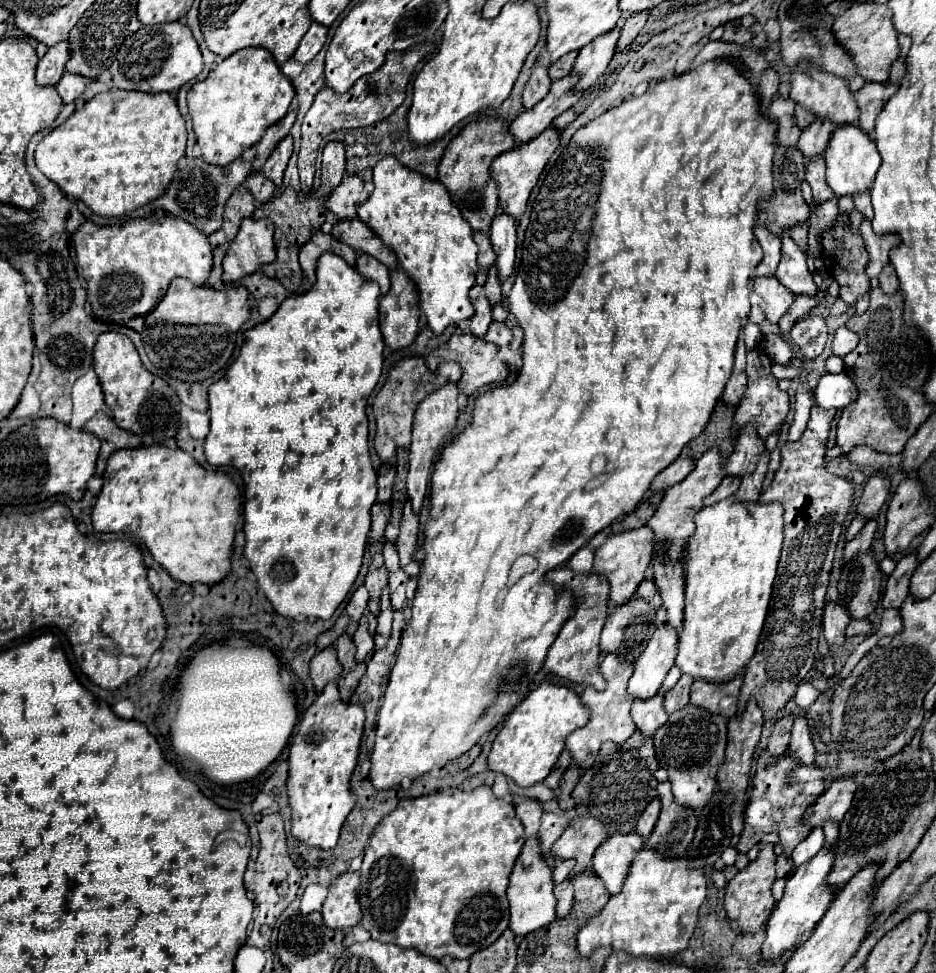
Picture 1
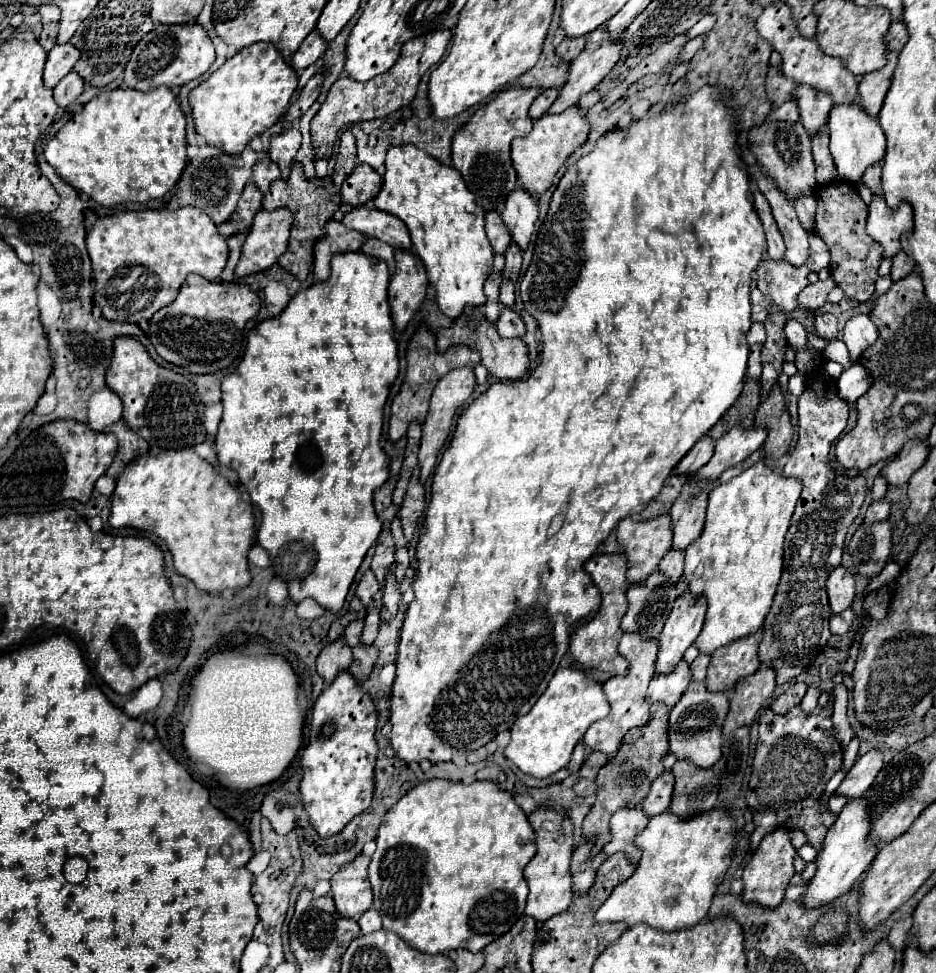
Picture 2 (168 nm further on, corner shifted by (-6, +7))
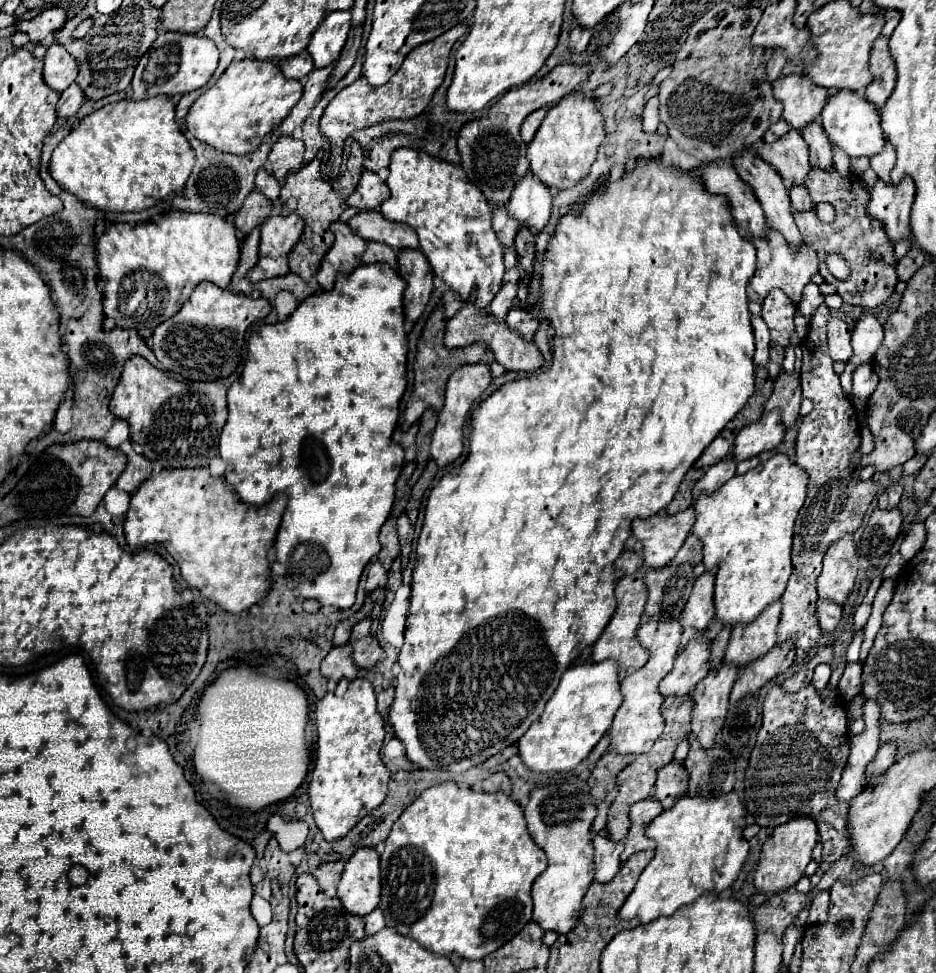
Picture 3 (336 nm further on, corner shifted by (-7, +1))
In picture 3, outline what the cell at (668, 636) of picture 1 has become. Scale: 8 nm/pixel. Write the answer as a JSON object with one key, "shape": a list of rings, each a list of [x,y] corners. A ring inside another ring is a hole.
{"shape":[[[706,571],[700,575],[694,583],[694,589],[684,605],[684,611],[680,615],[682,623],[682,639],[678,653],[696,637],[704,633],[708,623],[714,617],[714,603],[712,603],[712,587],[714,587],[714,575],[712,571]]]}

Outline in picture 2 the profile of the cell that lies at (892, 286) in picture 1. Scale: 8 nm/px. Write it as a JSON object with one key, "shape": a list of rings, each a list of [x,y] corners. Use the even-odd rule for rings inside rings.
{"shape":[[[899,251],[899,253],[893,257],[891,279],[893,279],[893,281],[899,281],[899,279],[903,279],[905,275],[909,275],[913,269],[915,269],[915,261],[911,261],[911,257],[907,257],[907,253]]]}

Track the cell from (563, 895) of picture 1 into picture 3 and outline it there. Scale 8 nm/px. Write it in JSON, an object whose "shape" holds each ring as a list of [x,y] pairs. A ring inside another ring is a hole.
{"shape":[[[594,837],[594,881],[610,883],[616,871],[620,869],[620,853],[624,851],[624,843],[614,843],[608,837]]]}

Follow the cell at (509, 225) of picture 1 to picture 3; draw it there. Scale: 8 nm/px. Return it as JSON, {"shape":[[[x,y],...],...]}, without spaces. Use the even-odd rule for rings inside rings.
{"shape":[[[526,177],[516,183],[506,211],[522,227],[528,227],[532,233],[544,229],[552,211],[552,191],[544,187],[536,177]]]}

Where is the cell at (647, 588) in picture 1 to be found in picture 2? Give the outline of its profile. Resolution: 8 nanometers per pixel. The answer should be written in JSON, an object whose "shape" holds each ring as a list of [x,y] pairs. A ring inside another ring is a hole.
{"shape":[[[671,549],[659,563],[659,569],[673,581],[677,583],[679,577],[683,575],[683,557],[685,557],[685,551],[675,551]]]}

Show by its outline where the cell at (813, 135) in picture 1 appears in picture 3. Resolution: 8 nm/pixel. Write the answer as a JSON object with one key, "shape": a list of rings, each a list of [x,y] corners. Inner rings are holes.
{"shape":[[[790,75],[788,79],[772,83],[772,87],[774,97],[784,105],[782,119],[794,129],[804,129],[818,119],[828,101],[828,89],[814,85],[808,77],[798,79],[798,75]]]}

